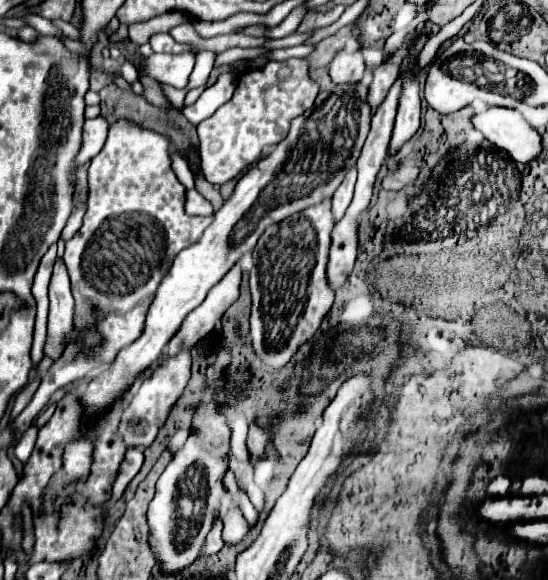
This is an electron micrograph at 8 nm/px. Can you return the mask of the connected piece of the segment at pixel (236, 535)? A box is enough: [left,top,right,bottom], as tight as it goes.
[221,505,251,545]

